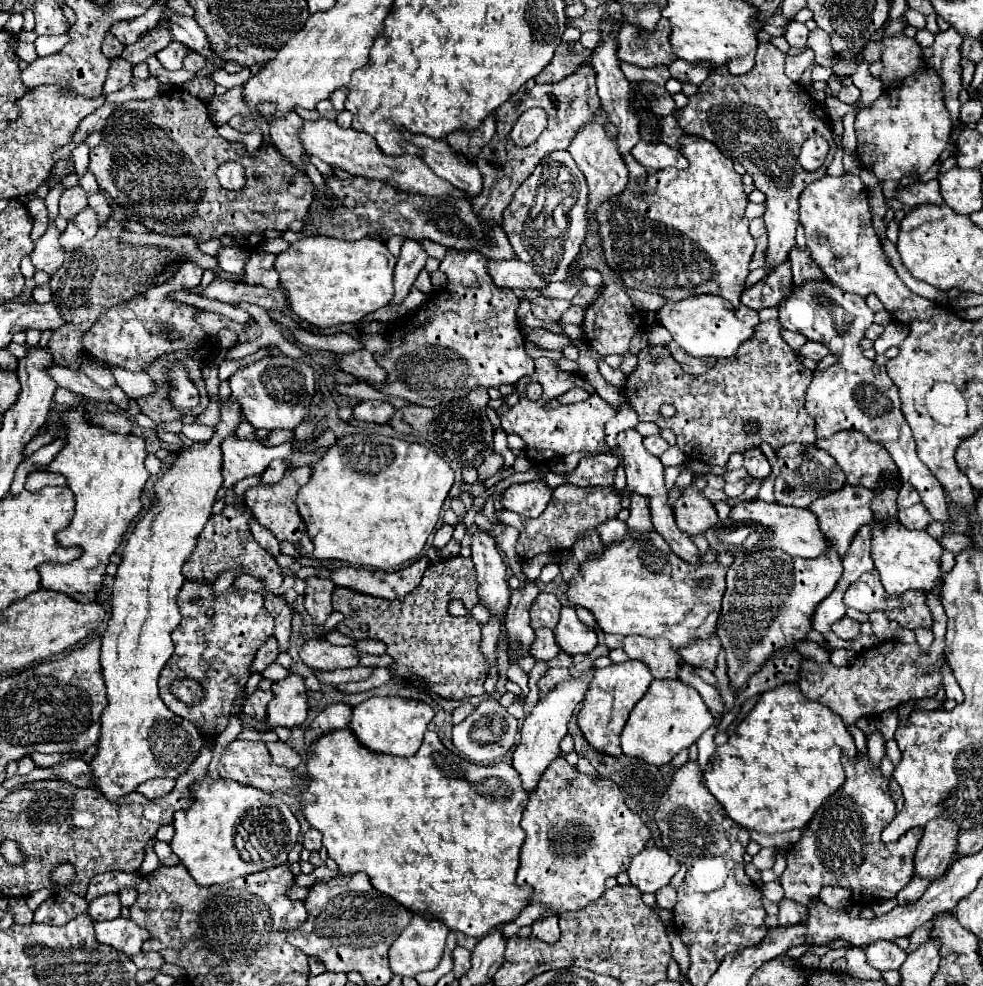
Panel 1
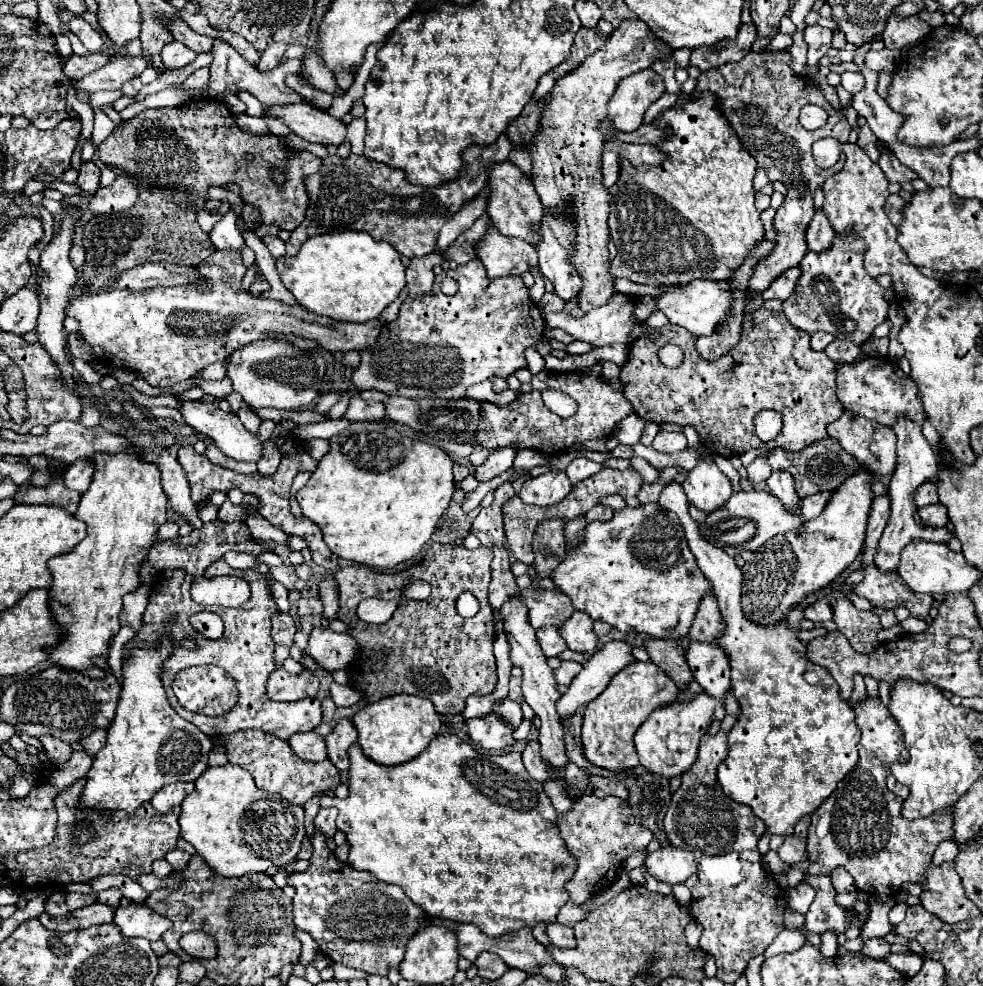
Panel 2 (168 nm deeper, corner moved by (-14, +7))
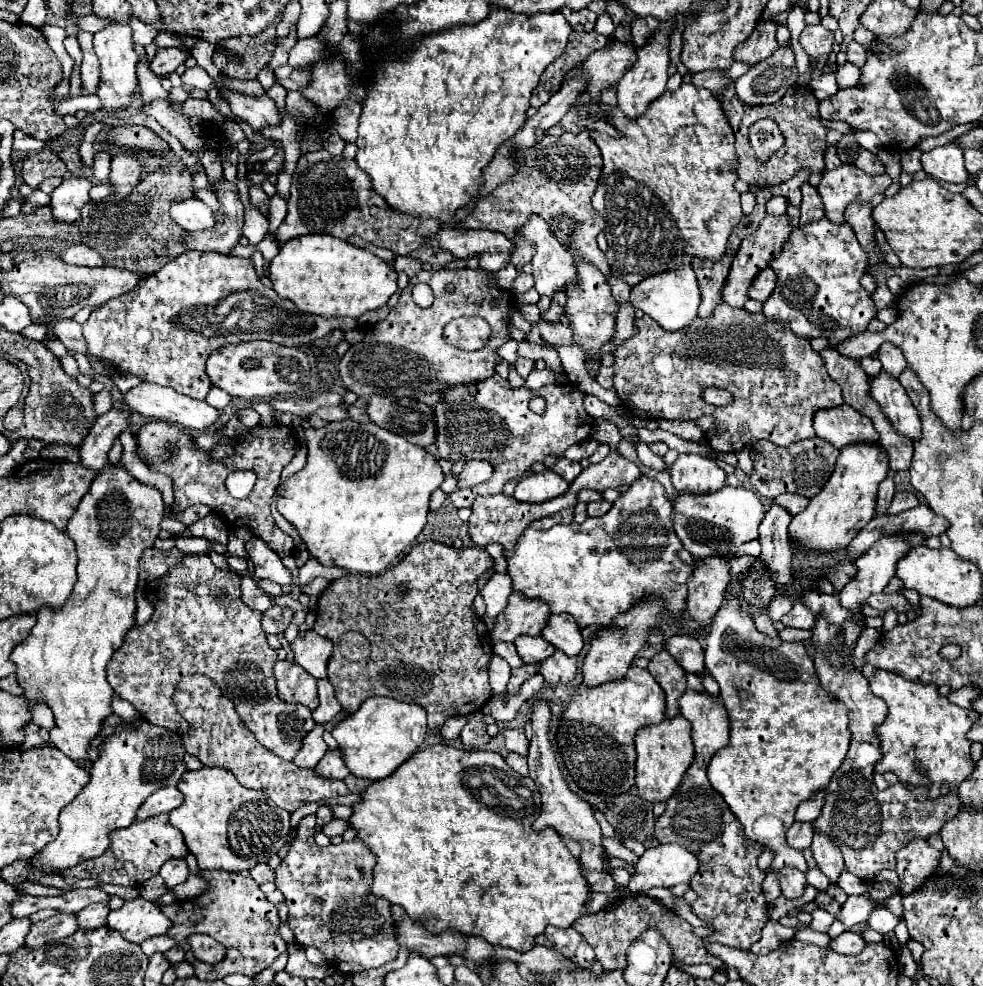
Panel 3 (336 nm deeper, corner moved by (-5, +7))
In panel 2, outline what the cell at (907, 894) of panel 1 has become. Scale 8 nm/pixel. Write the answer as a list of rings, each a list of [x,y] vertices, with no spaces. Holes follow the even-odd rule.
[[[952,840],[940,842],[938,848],[936,848],[936,852],[934,852],[932,862],[934,862],[934,864],[942,864],[944,860],[954,860],[954,858],[956,858],[956,852],[958,852],[958,846],[952,844]]]

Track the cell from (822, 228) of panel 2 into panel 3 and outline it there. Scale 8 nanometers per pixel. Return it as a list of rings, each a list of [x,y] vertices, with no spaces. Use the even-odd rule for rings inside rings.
[[[803,182],[801,184],[801,194],[803,194],[803,200],[801,200],[801,226],[805,226],[807,222],[811,220],[819,220],[825,216],[823,212],[823,202],[821,202],[821,196],[817,192],[815,186],[811,186],[809,182]]]

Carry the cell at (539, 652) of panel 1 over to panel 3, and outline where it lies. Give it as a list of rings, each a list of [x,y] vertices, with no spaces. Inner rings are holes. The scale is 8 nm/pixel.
[[[519,636],[515,640],[515,648],[525,664],[539,664],[547,656],[551,656],[551,652],[555,652],[555,646],[541,636]]]

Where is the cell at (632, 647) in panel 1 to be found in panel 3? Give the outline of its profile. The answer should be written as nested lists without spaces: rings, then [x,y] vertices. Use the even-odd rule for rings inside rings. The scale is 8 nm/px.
[[[663,650],[653,656],[647,670],[655,676],[659,686],[665,690],[665,694],[667,694],[665,716],[673,718],[675,714],[679,714],[679,698],[683,696],[683,692],[687,688],[683,668],[679,668],[675,658]]]

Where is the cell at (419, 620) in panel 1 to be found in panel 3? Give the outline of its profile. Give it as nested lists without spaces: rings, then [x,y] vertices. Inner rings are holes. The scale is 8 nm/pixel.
[[[421,542],[417,546],[411,548],[411,552],[407,556],[401,558],[401,562],[393,568],[389,568],[387,572],[379,574],[379,576],[359,576],[359,574],[347,574],[339,580],[333,580],[327,590],[319,596],[317,600],[317,620],[315,620],[315,626],[313,630],[331,640],[333,642],[333,654],[331,654],[331,660],[327,664],[327,678],[329,682],[333,684],[335,688],[335,696],[343,708],[343,712],[347,714],[353,714],[359,710],[359,706],[371,698],[371,696],[387,696],[387,698],[393,698],[393,700],[399,700],[399,702],[409,702],[409,704],[421,704],[427,712],[427,726],[429,730],[437,730],[439,726],[443,726],[445,720],[453,718],[453,716],[467,716],[467,714],[475,714],[483,708],[483,704],[491,698],[491,686],[489,686],[489,676],[487,676],[487,666],[489,666],[489,660],[493,656],[493,642],[491,642],[491,636],[487,632],[487,626],[483,624],[481,618],[475,616],[475,610],[473,610],[473,598],[477,596],[479,588],[477,588],[477,580],[479,576],[489,570],[493,566],[493,558],[481,550],[481,548],[451,548],[451,546],[445,546],[445,544],[439,544],[439,542]]]

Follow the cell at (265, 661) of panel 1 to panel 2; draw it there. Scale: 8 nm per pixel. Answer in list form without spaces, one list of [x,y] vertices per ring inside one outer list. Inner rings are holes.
[[[276,612],[272,616],[272,640],[274,640],[274,644],[290,648],[294,644],[294,634],[296,634],[296,626],[294,626],[294,620],[290,618],[290,614]]]

